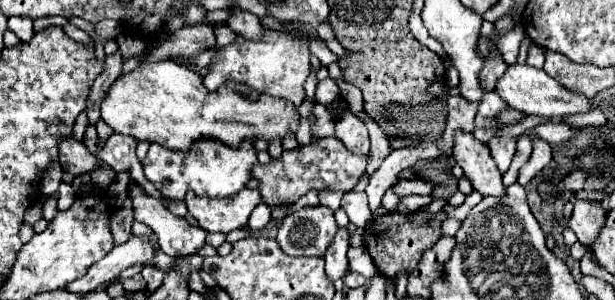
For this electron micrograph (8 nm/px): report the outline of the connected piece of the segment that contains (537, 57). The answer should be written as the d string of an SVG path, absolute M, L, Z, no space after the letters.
M531 45L531 47L529 47L527 65L537 67L537 69L543 69L543 63L545 63L545 49L539 47L539 45Z

